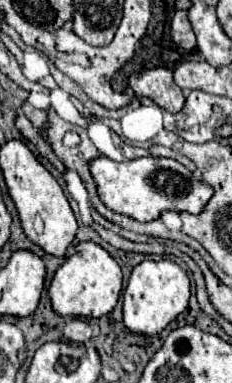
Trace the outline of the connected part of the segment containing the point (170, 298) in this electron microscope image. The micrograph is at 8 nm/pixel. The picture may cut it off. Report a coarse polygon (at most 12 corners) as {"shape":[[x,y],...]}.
{"shape":[[143,260],[123,324],[155,336],[187,308],[191,282],[171,260]]}

